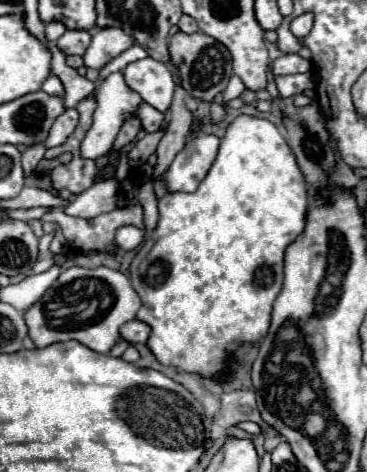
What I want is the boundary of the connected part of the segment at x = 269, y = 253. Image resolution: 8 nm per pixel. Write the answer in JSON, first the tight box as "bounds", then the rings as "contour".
{"bounds":[130,116,308,384],"contour":[[[238,116],[226,130],[226,136],[222,138],[216,162],[212,164],[208,176],[200,182],[198,190],[194,194],[186,194],[186,192],[168,192],[160,202],[158,202],[158,226],[152,232],[152,242],[144,242],[144,246],[138,252],[138,262],[132,262],[130,266],[130,280],[134,290],[138,292],[142,306],[148,308],[150,312],[138,312],[138,320],[140,322],[148,322],[148,326],[152,328],[152,334],[146,342],[146,346],[150,348],[150,352],[154,354],[154,358],[162,364],[162,366],[170,366],[176,368],[176,372],[180,374],[198,374],[202,378],[212,378],[220,384],[230,382],[232,380],[232,364],[234,364],[234,356],[232,352],[228,352],[228,346],[240,346],[240,344],[256,344],[270,326],[270,316],[272,316],[272,304],[282,288],[282,258],[284,258],[284,250],[286,246],[304,230],[304,218],[306,218],[306,210],[308,210],[308,190],[306,190],[306,182],[304,176],[300,174],[300,168],[296,164],[296,158],[290,150],[290,146],[286,144],[286,140],[282,138],[280,130],[264,118],[256,118],[256,116]]]}

